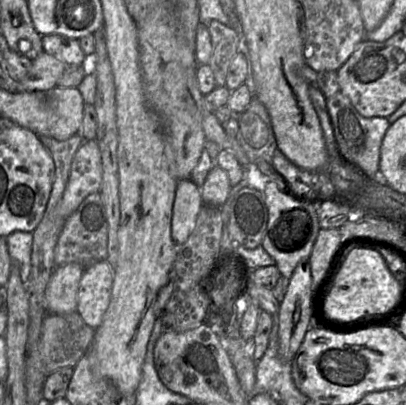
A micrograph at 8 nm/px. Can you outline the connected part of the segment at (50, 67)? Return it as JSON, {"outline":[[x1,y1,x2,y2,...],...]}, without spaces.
{"outline":[[43,52,32,61,32,67,22,81,21,91,48,91,57,87,67,65,55,56]]}

